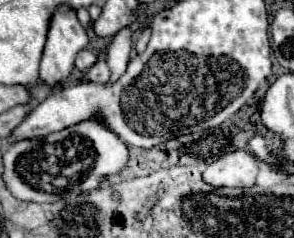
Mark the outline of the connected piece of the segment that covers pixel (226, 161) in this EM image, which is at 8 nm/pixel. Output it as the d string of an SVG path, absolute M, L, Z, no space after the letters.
M236 149L210 163L202 177L214 187L252 187L258 167L260 161L256 155L250 155L246 149Z

